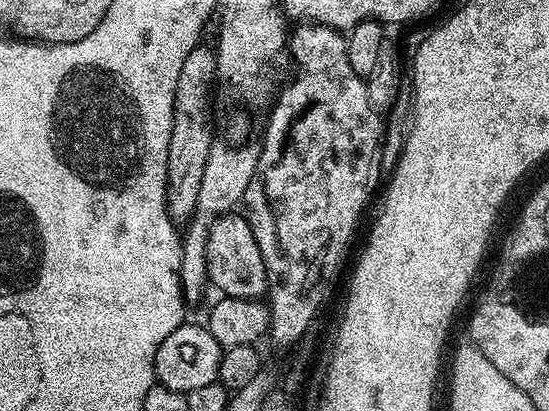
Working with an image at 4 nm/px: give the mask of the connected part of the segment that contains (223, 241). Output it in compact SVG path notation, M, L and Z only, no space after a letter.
M229 213L220 216L208 230L206 241L206 265L208 266L208 282L220 290L221 296L230 299L263 300L268 293L266 265L262 261L262 249L258 249L258 241L254 241L254 233L250 229L247 218L240 213Z

